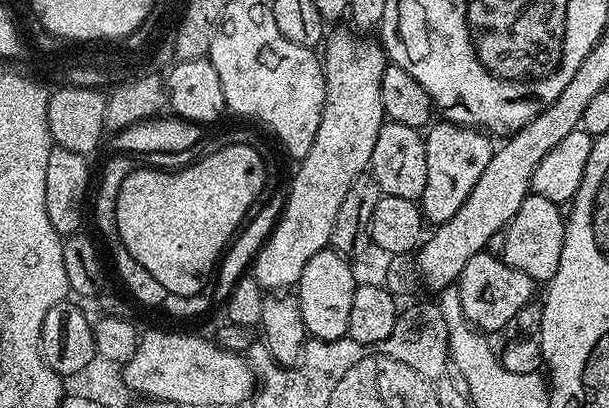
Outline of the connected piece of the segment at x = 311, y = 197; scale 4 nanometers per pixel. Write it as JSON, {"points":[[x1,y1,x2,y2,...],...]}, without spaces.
{"points":[[335,31,326,36,321,62,327,104,321,113,321,125,317,125,317,137,313,137,309,153,298,160,291,188,285,191,286,203,279,222,255,255,255,280,271,293,294,288,301,273,305,273,305,265,309,265,309,257,330,244,337,209,341,209,349,185,370,168,373,145,377,145,377,133,385,122,381,77,389,60,374,38,360,37,351,31]]}

